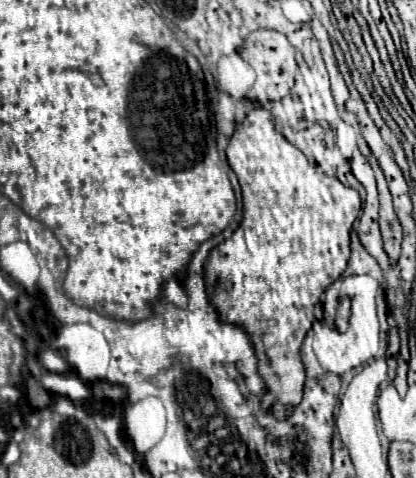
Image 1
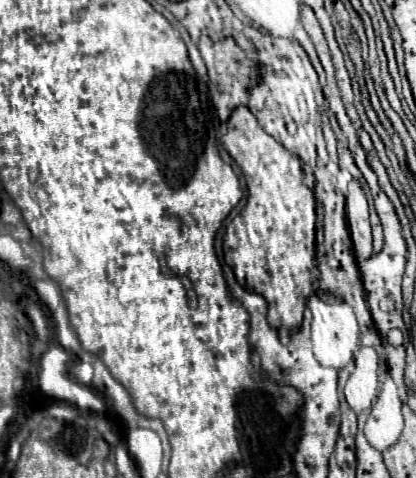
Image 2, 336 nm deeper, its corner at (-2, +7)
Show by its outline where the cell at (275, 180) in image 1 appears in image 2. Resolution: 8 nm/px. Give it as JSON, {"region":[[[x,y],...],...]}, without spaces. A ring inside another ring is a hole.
{"region":[[[237,107],[220,142],[237,161],[247,189],[247,205],[226,227],[224,260],[233,265],[241,287],[267,299],[267,321],[273,327],[295,331],[303,321],[305,303],[313,291],[313,257],[315,257],[315,197],[303,183],[299,157],[289,153],[279,141],[267,135],[247,107]]]}

